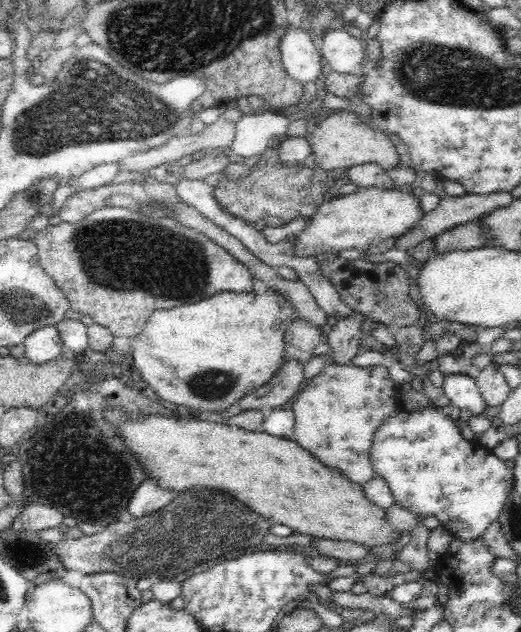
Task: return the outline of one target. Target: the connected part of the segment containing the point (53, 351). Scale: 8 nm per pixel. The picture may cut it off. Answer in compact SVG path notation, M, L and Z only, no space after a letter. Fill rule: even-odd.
M55 325L35 330L23 341L25 345L25 358L34 365L42 365L52 361L62 353L62 340Z

